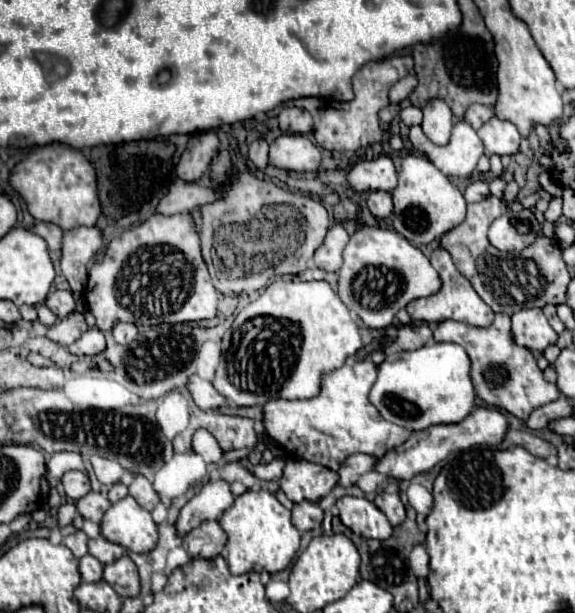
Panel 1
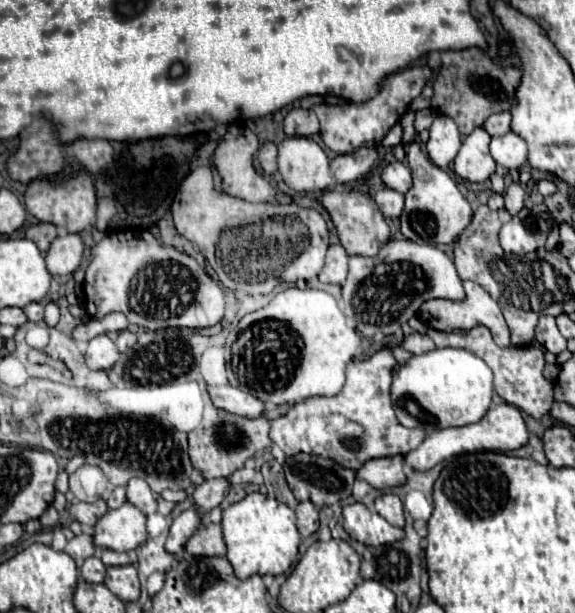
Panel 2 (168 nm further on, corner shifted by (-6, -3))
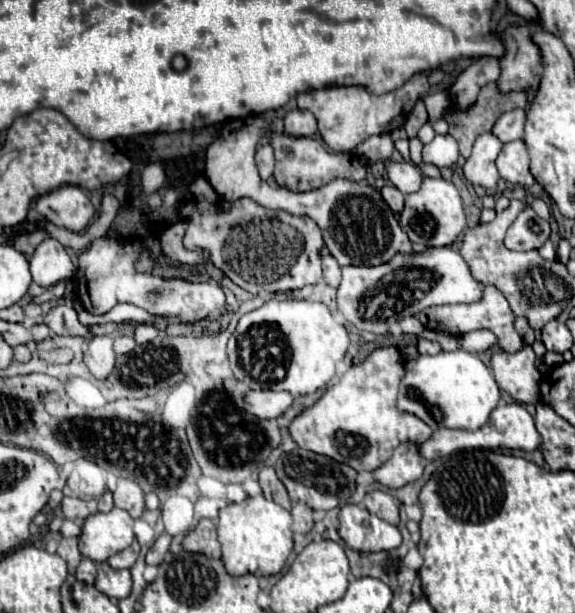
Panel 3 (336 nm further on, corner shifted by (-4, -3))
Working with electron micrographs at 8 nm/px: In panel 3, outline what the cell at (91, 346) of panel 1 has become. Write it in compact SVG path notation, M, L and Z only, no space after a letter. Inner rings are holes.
M107 335L93 337L85 351L85 365L89 367L89 371L93 373L95 379L107 379L107 375L115 367L113 339Z

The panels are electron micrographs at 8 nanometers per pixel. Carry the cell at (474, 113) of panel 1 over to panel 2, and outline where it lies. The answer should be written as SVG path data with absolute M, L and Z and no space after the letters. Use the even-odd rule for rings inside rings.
M507 111L507 113L495 113L495 115L491 115L491 117L485 121L483 129L485 129L487 133L491 133L491 137L509 133L509 131L511 131L511 113Z

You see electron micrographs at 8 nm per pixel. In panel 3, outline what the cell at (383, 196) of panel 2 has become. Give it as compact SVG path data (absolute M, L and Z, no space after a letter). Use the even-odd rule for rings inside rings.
M385 185L385 187L381 189L381 195L383 195L385 203L391 207L391 211L393 211L395 215L399 215L399 213L403 211L403 199L405 199L405 195L403 195L397 187Z

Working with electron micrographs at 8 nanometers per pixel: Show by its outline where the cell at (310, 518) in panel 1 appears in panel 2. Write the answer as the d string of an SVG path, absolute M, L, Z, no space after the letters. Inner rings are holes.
M301 501L295 513L297 513L297 529L303 537L309 537L319 529L319 509L311 501Z

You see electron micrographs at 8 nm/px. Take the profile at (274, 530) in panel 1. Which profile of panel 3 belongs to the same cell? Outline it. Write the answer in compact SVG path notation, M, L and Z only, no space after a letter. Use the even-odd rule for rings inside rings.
M263 495L249 497L241 503L229 503L219 511L217 535L223 547L223 563L229 575L277 575L283 571L293 551L291 513L275 501L267 501Z

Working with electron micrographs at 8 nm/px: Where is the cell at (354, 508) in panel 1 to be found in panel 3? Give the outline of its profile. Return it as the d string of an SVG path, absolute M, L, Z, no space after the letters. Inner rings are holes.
M343 505L339 511L339 535L355 551L389 551L401 545L395 525L371 515L365 505Z

